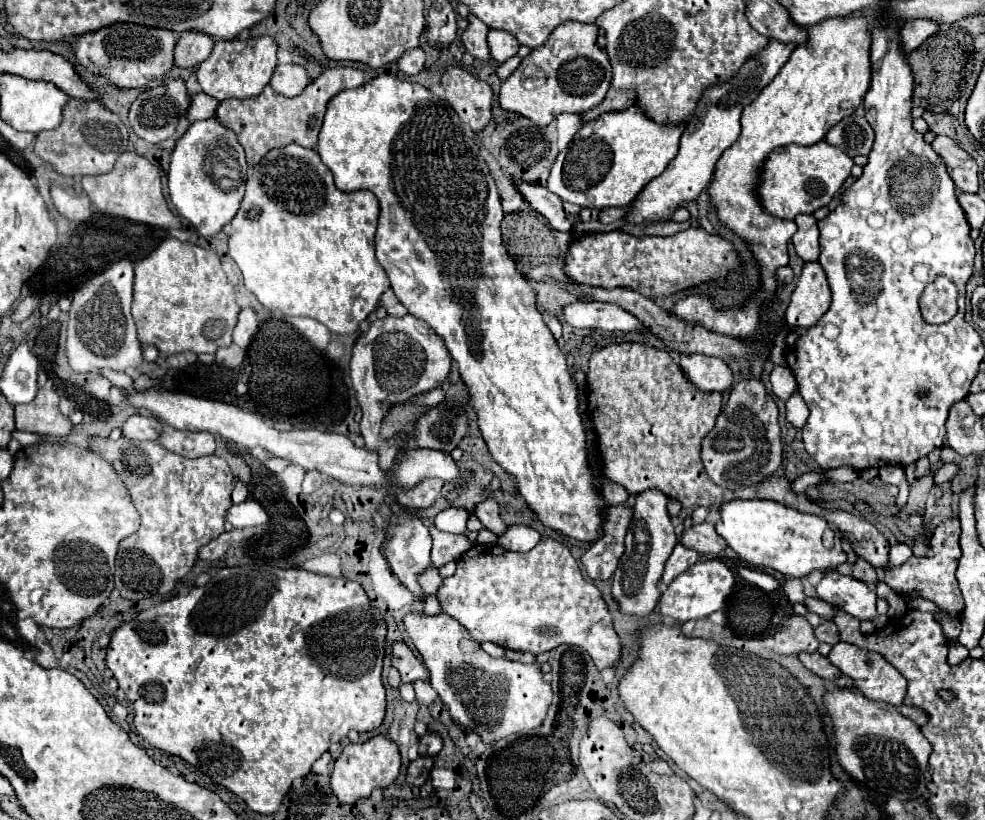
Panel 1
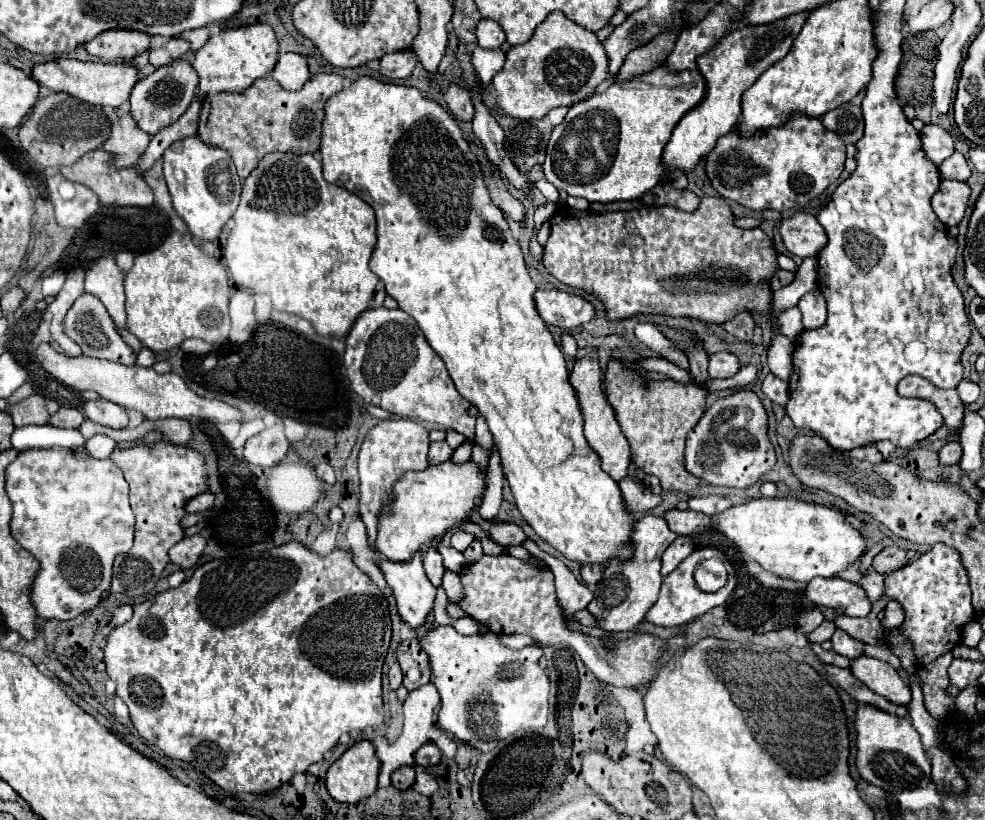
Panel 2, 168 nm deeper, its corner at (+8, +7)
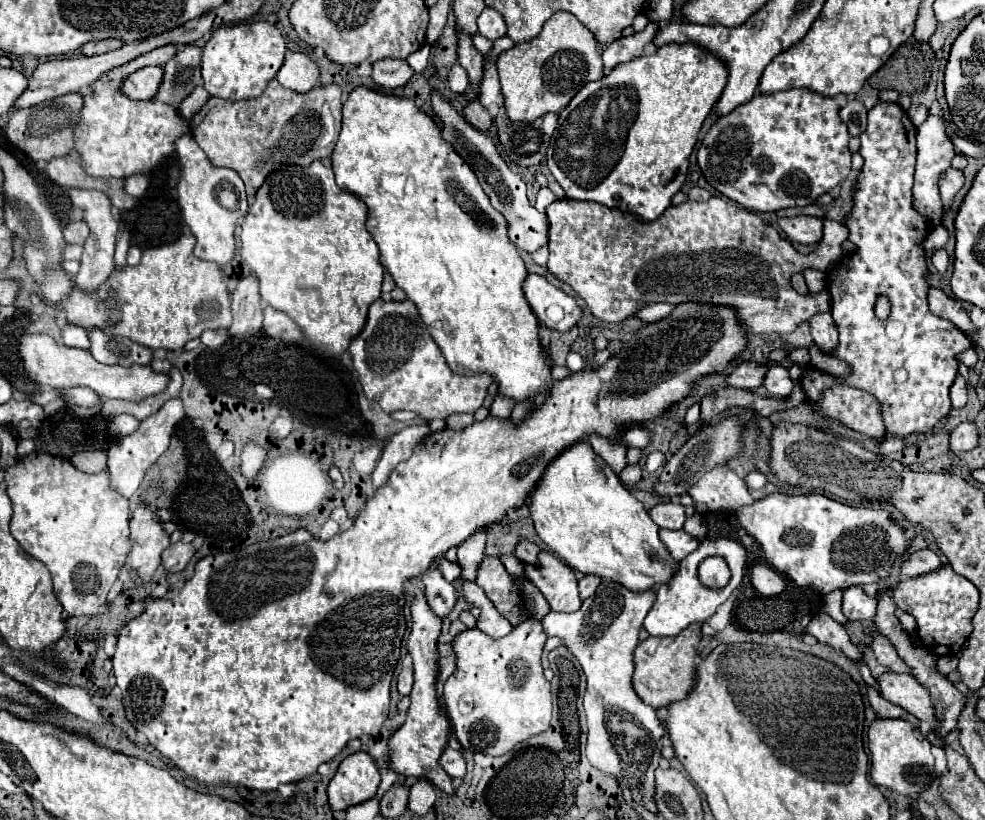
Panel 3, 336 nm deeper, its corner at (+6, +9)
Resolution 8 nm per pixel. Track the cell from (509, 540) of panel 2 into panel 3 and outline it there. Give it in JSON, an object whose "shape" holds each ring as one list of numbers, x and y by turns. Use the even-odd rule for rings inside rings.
{"shape":[[518,538,518,542,516,542,516,552,514,552,518,560,536,564,538,552,540,552,540,548,538,548,534,542,530,542,528,538]]}

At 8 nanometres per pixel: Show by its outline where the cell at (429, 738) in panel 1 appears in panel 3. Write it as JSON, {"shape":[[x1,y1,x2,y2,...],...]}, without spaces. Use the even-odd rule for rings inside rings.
{"shape":[[446,748,442,752,442,756,440,756,438,762,440,762,440,766,444,768,444,772,448,776,452,776,452,778,464,778,464,774,466,774,466,762,464,762,464,758,462,758,460,752,456,752,452,748]]}

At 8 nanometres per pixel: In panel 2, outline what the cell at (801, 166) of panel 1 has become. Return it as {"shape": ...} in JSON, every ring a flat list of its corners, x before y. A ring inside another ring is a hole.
{"shape":[[794,114,784,126,760,130,748,138,740,136,738,128,732,128,726,136,722,136,716,146,706,156,706,174,712,182,712,188,728,200,734,200,750,210,778,210,786,212,792,208,804,208,810,200,820,196,830,182,838,180,844,172,844,160,846,160,846,146,832,134,832,130,826,130,820,118,808,118,806,114]]}

